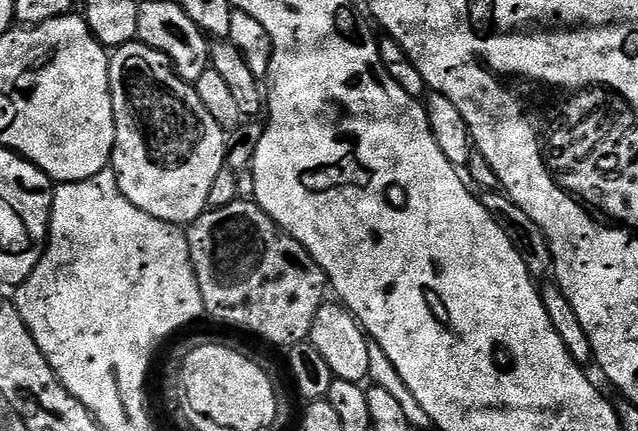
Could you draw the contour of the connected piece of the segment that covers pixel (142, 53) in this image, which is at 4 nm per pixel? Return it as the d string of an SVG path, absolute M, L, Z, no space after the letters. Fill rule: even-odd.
M132 40L112 49L109 57L109 89L115 114L115 146L111 171L119 182L119 190L139 210L151 214L168 224L188 226L209 208L209 195L215 178L225 168L227 132L207 114L199 102L196 87L180 80L170 64L167 54L159 54L140 40Z

